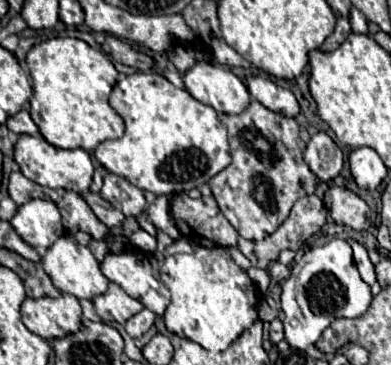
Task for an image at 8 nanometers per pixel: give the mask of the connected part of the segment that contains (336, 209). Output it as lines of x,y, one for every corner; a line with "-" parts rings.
337,186
329,188
325,192
325,206
337,224
349,226
353,230
369,228
369,220
367,220
369,206
351,190
337,188

